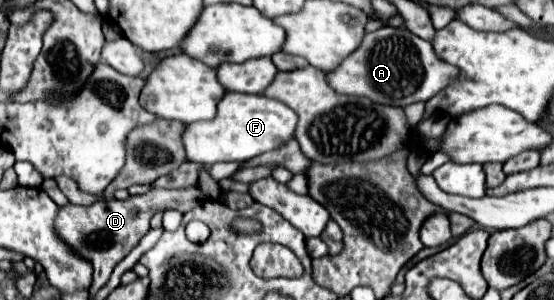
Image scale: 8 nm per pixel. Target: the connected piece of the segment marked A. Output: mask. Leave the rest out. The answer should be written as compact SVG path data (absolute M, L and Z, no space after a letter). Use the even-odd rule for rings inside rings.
M382 27L368 33L362 45L348 55L342 65L328 73L328 85L344 95L362 95L374 103L406 107L418 101L430 101L438 91L458 79L458 69L442 61L432 43L416 37L406 27Z

